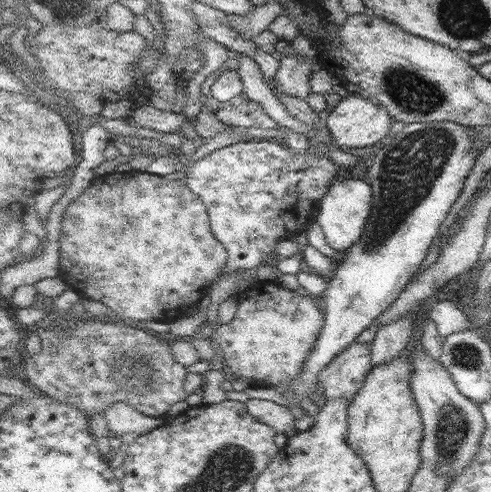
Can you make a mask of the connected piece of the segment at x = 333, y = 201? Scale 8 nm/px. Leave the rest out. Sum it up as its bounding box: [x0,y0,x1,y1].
[316,178,375,253]

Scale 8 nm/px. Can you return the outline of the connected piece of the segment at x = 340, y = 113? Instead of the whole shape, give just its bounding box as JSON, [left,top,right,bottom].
[328,94,396,148]

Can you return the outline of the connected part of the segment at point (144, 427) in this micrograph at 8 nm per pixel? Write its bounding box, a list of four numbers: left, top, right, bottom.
[104,401,170,437]

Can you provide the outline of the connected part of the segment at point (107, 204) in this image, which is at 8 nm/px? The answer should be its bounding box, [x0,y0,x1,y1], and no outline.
[61,169,230,324]

